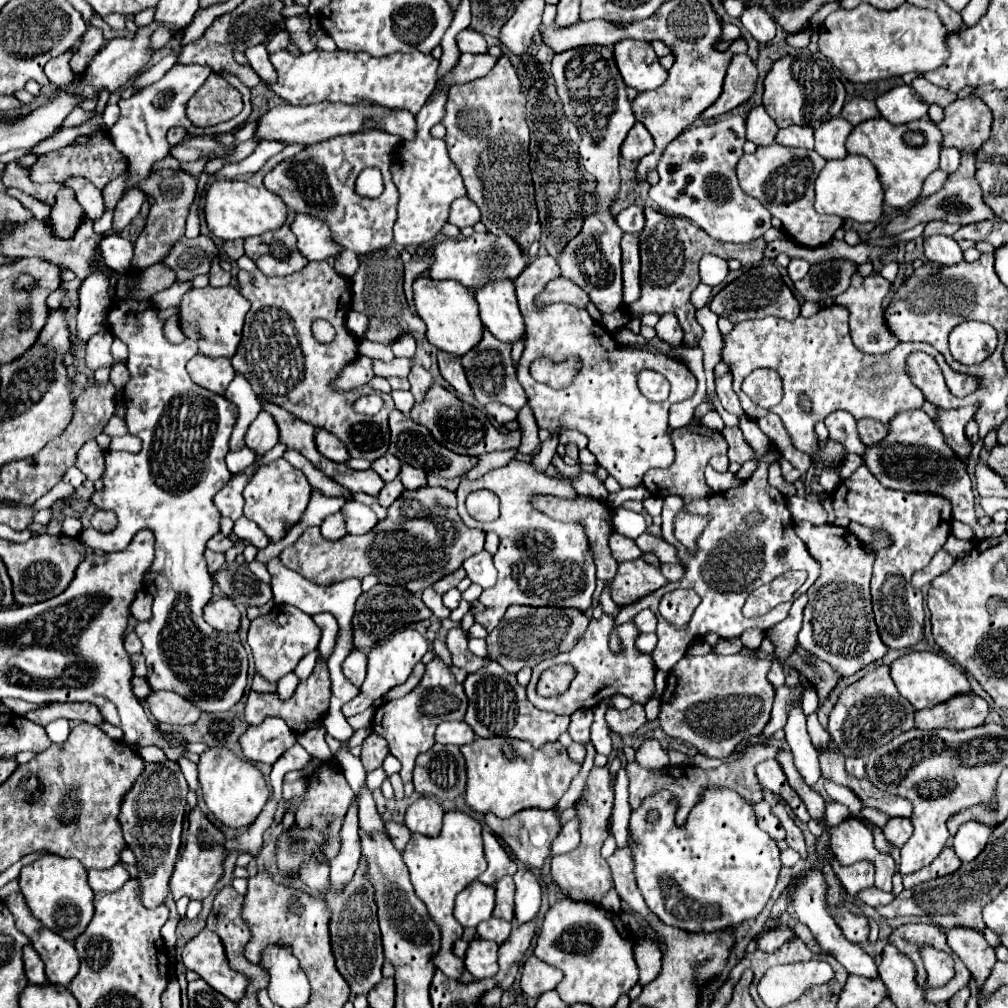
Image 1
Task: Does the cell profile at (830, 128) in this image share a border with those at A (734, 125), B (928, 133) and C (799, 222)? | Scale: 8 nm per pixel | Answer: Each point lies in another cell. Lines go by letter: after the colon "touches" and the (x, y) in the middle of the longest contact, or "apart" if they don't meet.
A: apart
B: touches (846, 139)
C: touches (819, 154)

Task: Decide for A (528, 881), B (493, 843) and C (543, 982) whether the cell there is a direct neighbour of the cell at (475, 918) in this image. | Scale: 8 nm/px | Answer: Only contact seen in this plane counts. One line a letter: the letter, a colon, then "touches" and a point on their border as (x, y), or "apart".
A: apart
B: touches (485, 883)
C: apart

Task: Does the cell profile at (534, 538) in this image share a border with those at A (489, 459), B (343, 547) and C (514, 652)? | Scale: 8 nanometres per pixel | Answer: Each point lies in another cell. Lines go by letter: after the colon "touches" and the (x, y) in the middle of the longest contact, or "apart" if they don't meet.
A: touches (490, 471)
B: touches (462, 519)
C: touches (535, 606)

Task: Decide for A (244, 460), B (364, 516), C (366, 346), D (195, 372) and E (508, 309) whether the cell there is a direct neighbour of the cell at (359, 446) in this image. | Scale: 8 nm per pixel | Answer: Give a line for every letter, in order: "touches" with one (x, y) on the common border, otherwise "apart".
A: apart
B: apart
C: touches (357, 347)
D: touches (232, 366)
E: apart

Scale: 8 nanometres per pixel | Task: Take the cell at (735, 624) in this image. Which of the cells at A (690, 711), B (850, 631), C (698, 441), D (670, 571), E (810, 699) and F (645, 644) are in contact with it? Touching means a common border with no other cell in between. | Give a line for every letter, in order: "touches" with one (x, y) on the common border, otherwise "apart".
A: touches (676, 663)
B: touches (809, 553)
C: touches (691, 501)
D: touches (683, 574)
E: apart
F: touches (656, 643)

